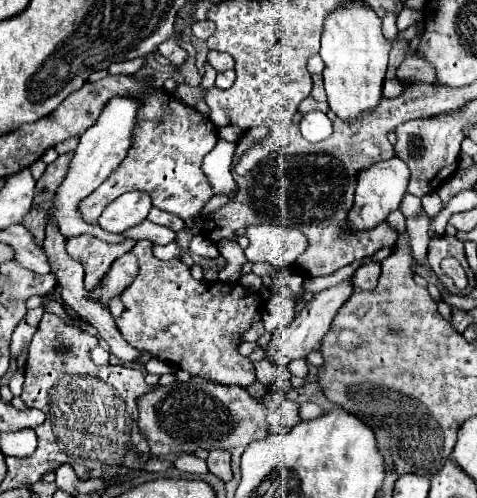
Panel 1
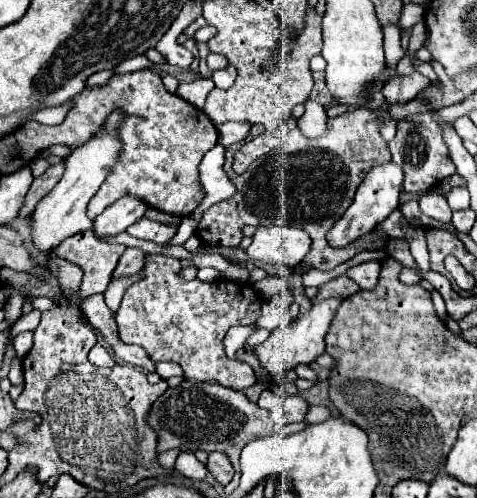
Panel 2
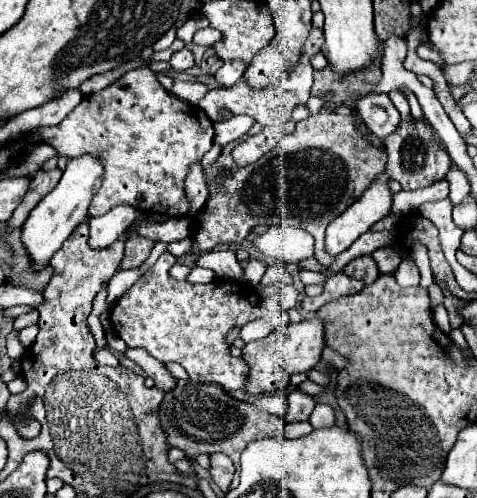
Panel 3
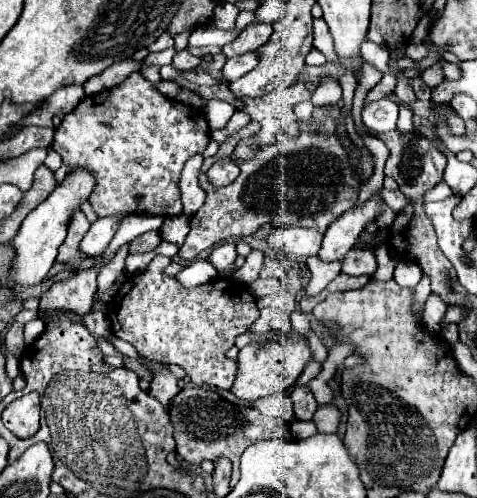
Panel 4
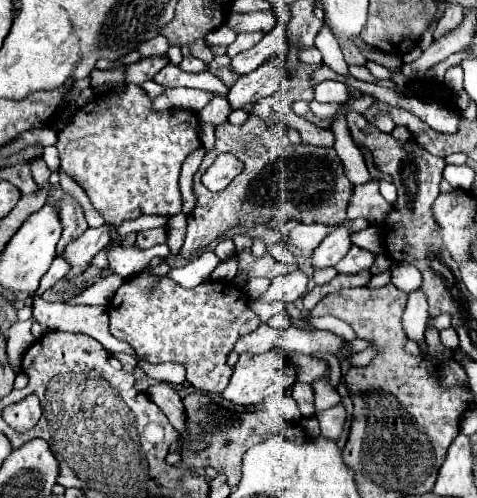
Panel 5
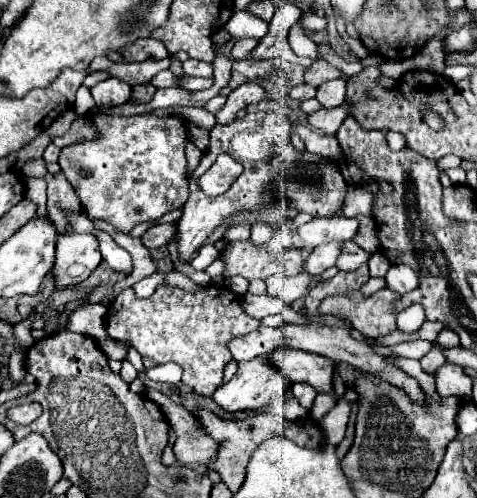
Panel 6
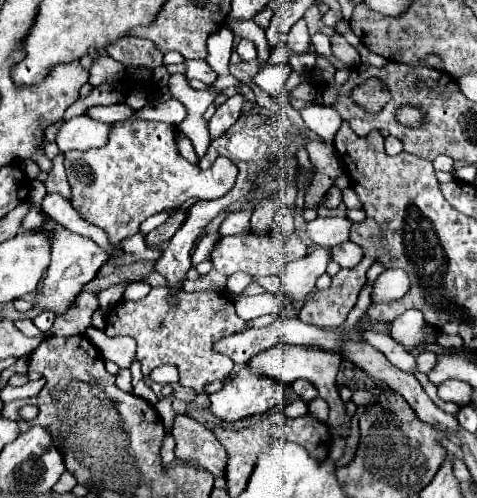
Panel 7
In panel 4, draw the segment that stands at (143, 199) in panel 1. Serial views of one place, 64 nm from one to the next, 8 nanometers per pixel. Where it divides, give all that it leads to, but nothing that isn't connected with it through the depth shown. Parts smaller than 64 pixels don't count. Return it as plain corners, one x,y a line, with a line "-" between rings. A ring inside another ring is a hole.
116,216
100,218
98,222
94,222
78,246
80,254
82,256
102,254
106,250
106,246
110,244
110,240
118,228
118,222
120,222
120,218
116,218

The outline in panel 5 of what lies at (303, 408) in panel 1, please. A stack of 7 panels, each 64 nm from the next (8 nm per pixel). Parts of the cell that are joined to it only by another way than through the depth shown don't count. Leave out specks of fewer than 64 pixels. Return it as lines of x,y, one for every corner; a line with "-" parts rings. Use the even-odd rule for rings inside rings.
342,404
318,412
316,418
320,422
320,436
324,436
328,440
338,440
340,438
346,421
346,410
344,410

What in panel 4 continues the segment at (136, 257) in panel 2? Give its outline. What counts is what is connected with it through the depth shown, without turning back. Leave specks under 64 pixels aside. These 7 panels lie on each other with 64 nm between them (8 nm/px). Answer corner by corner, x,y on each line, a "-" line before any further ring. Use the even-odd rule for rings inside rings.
152,230
152,232
146,232
146,234
138,236
138,238
134,238
134,240
130,242
130,250
132,250
132,252
150,252
150,250
154,250
160,242
162,242
160,232

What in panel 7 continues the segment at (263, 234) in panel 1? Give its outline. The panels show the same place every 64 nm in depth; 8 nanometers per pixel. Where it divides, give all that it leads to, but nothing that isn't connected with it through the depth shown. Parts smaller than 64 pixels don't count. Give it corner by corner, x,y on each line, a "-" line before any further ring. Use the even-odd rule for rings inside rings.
318,216
308,224
308,238
314,244
332,248
336,244
342,244
348,240
348,230
350,230
350,220
344,216

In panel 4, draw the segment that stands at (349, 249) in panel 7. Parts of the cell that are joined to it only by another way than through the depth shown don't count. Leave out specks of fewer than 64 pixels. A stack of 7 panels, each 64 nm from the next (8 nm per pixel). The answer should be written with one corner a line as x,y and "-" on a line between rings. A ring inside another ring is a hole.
352,248
344,260
342,260
342,270
348,276
374,276
376,272
376,258
374,252
368,248

